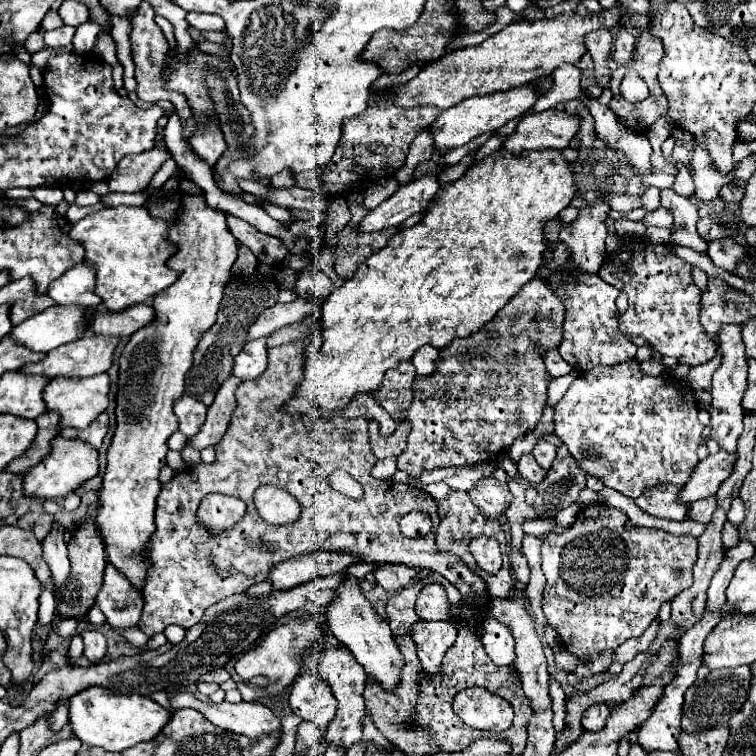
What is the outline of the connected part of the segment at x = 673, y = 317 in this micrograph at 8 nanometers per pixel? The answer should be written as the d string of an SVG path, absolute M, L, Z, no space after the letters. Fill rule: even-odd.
M625 239L601 265L599 277L625 291L629 297L629 307L619 317L619 331L625 337L639 335L661 355L675 357L679 363L687 363L691 367L713 359L717 345L699 325L701 291L691 279L691 265L677 257L667 245Z

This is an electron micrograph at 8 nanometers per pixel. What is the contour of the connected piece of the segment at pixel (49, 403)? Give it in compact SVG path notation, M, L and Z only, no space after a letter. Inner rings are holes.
M107 373L85 377L85 379L51 379L43 389L43 401L45 401L47 411L57 411L61 415L59 429L65 429L65 427L85 429L99 413L107 409L109 405L107 393L109 393Z

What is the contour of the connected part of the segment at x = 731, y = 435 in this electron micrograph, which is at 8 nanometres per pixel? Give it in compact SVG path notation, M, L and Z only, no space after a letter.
M723 325L719 333L719 349L723 353L721 367L713 373L713 385L711 385L711 439L719 443L719 447L727 453L737 451L737 439L743 433L743 395L747 389L747 355L741 341L741 325Z

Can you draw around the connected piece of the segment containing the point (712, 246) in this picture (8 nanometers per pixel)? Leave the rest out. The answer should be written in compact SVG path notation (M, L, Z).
M731 237L725 239L717 239L709 243L707 255L713 259L713 263L729 273L735 273L737 269L737 261L745 259L745 247L739 245L737 241L733 241Z

